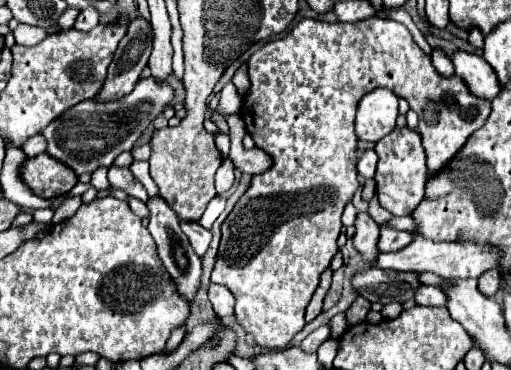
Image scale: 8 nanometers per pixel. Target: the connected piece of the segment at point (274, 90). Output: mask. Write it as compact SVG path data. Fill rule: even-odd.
M373 16L373 18L367 18L367 20L361 20L361 22L355 22L355 24L341 24L341 22L321 22L321 20L313 20L313 18L303 18L299 20L291 32L281 38L281 40L273 40L273 42L267 42L265 46L261 46L247 62L249 66L249 80L251 80L251 92L243 98L243 108L241 108L241 118L247 126L247 132L253 136L255 140L255 146L265 150L267 154L273 156L273 166L271 170L263 172L263 174L257 174L253 176L251 180L251 188L241 196L241 200L235 204L233 212L229 214L229 218L223 222L221 230L223 230L223 238L221 238L221 246L219 246L219 254L217 254L217 264L211 272L211 282L215 284L223 284L231 290L233 298L235 298L235 320L243 326L243 330L247 334L253 336L255 344L261 346L261 348L269 348L269 350L277 350L277 348L285 348L293 336L305 326L305 308L307 304L311 302L311 296L319 284L319 276L321 272L331 264L331 258L333 254L337 252L337 238L339 238L339 232L341 232L341 214L343 214L343 208L347 204L347 200L353 198L355 190L359 188L359 180L357 180L357 136L355 136L355 130L353 130L353 120L355 120L355 108L359 104L359 100L375 90L375 88L389 88L393 90L397 96L405 98L411 106L411 110L415 110L419 114L419 126L417 126L417 132L421 134L423 138L423 148L425 148L425 154L427 154L427 168L429 168L429 176L437 174L461 148L463 144L467 142L467 138L485 124L489 112L491 112L491 100L485 100L485 98L475 98L469 90L467 90L467 84L463 82L463 78L459 78L457 74L445 78L441 76L433 64L431 64L431 56L425 54L413 40L411 32L395 22L395 20L389 20L389 18L379 18L379 16Z

